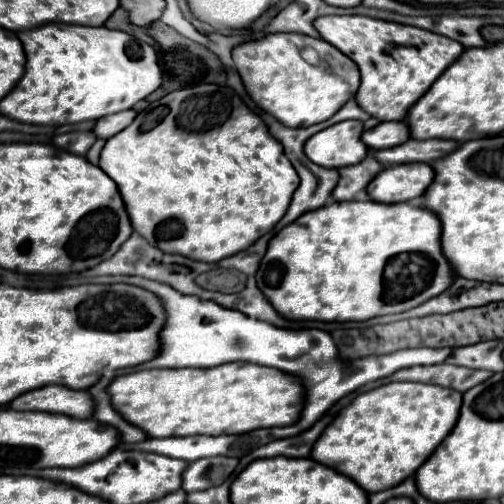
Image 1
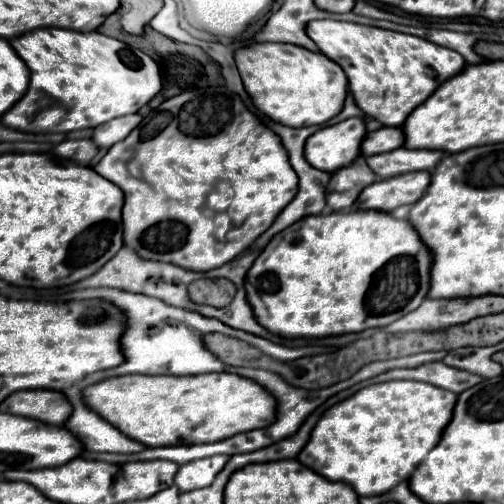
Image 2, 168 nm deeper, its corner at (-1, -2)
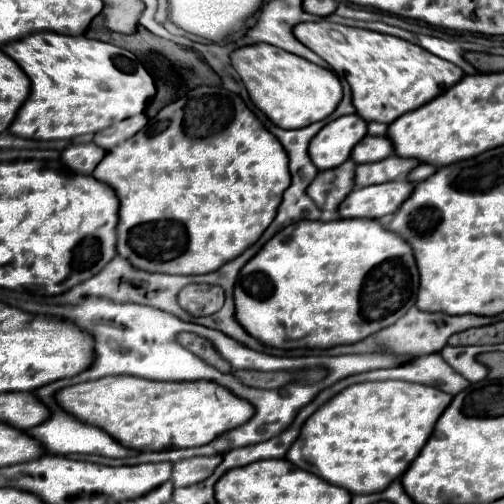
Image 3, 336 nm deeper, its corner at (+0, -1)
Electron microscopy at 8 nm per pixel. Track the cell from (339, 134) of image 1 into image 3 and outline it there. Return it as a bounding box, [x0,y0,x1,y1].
[308,115,366,171]

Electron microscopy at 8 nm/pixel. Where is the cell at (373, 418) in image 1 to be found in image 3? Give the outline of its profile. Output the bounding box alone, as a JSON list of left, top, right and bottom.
[286,381,452,493]

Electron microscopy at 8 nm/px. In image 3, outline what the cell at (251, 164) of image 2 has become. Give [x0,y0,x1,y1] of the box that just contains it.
[92,87,290,275]

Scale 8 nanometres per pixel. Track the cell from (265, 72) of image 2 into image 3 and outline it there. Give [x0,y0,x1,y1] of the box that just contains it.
[232,43,342,129]

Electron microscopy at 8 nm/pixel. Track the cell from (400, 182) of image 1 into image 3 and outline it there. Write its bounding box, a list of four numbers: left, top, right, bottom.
[340,179,414,219]

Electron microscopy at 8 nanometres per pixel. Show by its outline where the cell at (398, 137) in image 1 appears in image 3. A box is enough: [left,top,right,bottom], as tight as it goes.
[352,135,394,163]

